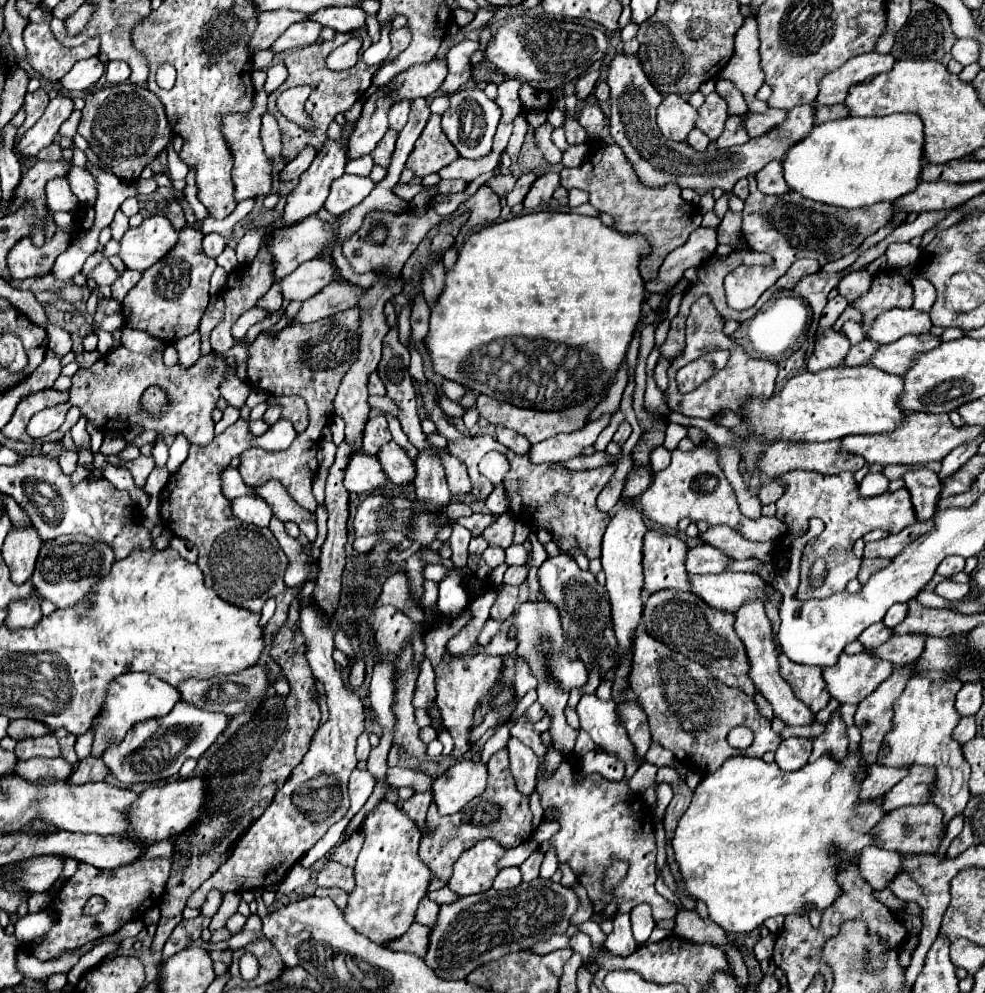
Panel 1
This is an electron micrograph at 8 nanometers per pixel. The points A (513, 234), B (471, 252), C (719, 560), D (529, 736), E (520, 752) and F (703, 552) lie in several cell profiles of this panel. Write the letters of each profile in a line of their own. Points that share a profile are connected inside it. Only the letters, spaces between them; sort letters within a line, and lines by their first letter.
A B
C F
D
E

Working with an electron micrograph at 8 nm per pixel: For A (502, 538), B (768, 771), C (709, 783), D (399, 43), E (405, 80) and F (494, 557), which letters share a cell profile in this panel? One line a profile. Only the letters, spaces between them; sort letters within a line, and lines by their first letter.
A
B C
D
E
F

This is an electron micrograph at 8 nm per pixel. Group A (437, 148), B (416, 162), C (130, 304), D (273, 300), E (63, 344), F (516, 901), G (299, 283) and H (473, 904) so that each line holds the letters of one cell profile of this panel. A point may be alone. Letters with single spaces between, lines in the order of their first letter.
A B
C
D
E
F H
G

